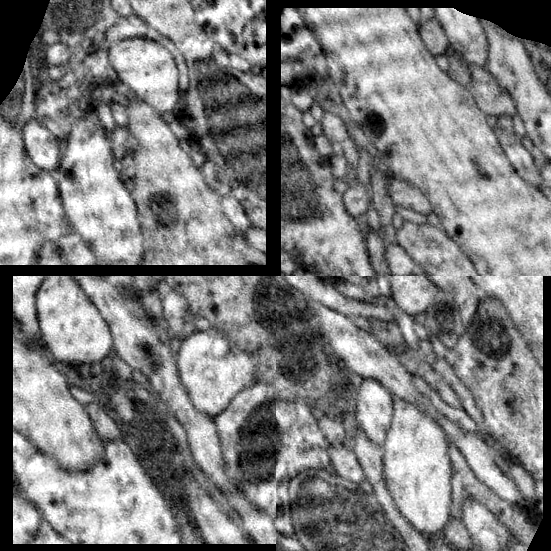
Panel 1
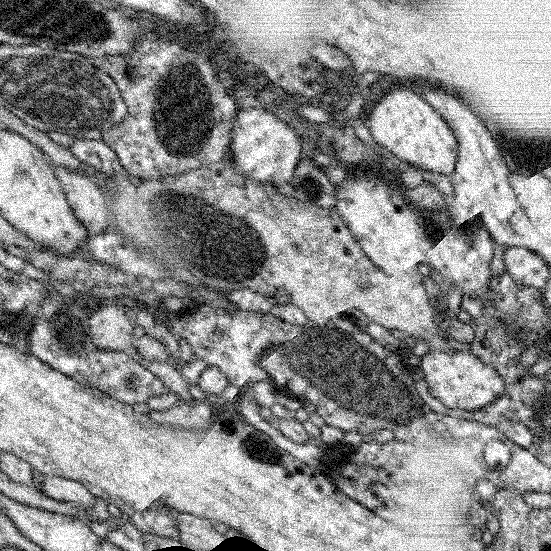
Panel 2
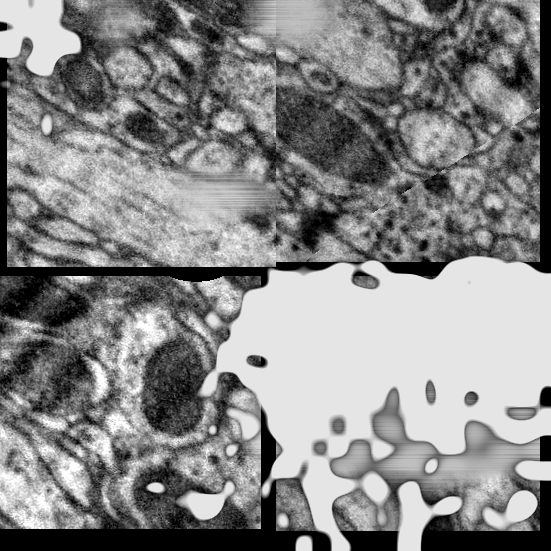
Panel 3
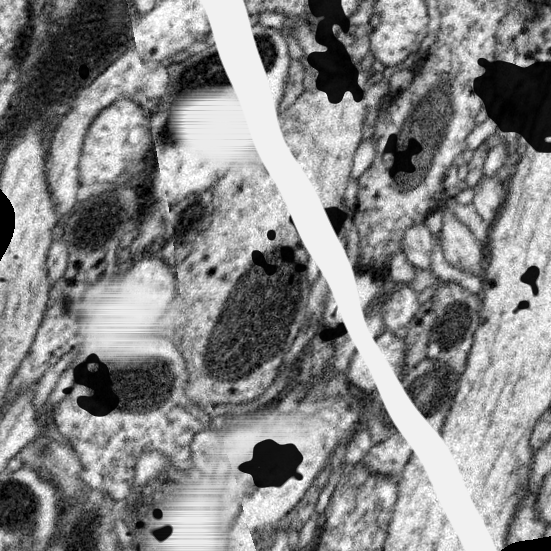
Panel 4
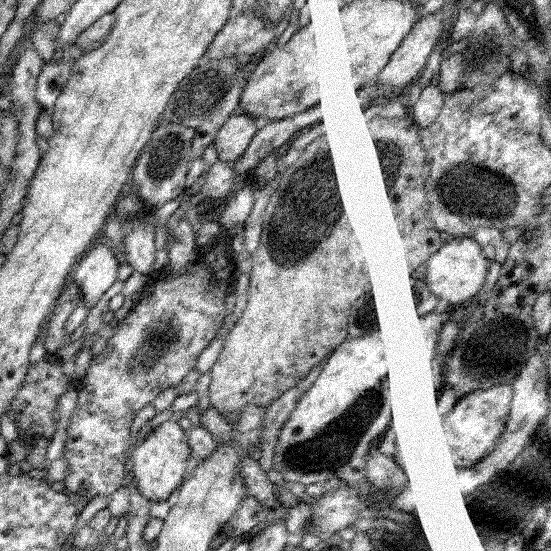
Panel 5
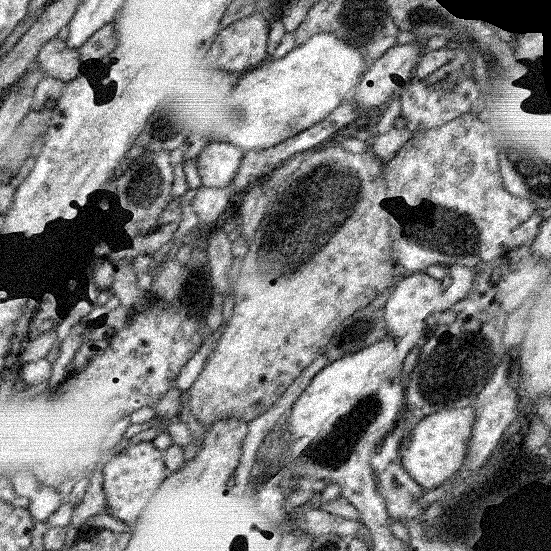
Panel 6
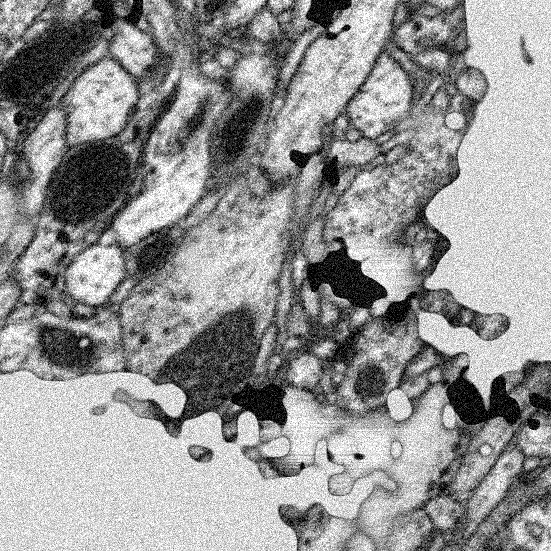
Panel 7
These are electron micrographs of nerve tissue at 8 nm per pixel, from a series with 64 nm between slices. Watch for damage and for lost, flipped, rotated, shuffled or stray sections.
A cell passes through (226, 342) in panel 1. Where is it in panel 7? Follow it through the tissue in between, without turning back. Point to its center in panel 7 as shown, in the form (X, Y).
(91, 277)

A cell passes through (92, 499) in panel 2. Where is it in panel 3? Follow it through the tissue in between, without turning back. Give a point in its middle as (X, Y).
(60, 228)

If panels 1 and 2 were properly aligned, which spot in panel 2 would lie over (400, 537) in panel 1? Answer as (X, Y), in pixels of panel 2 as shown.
(7, 107)

